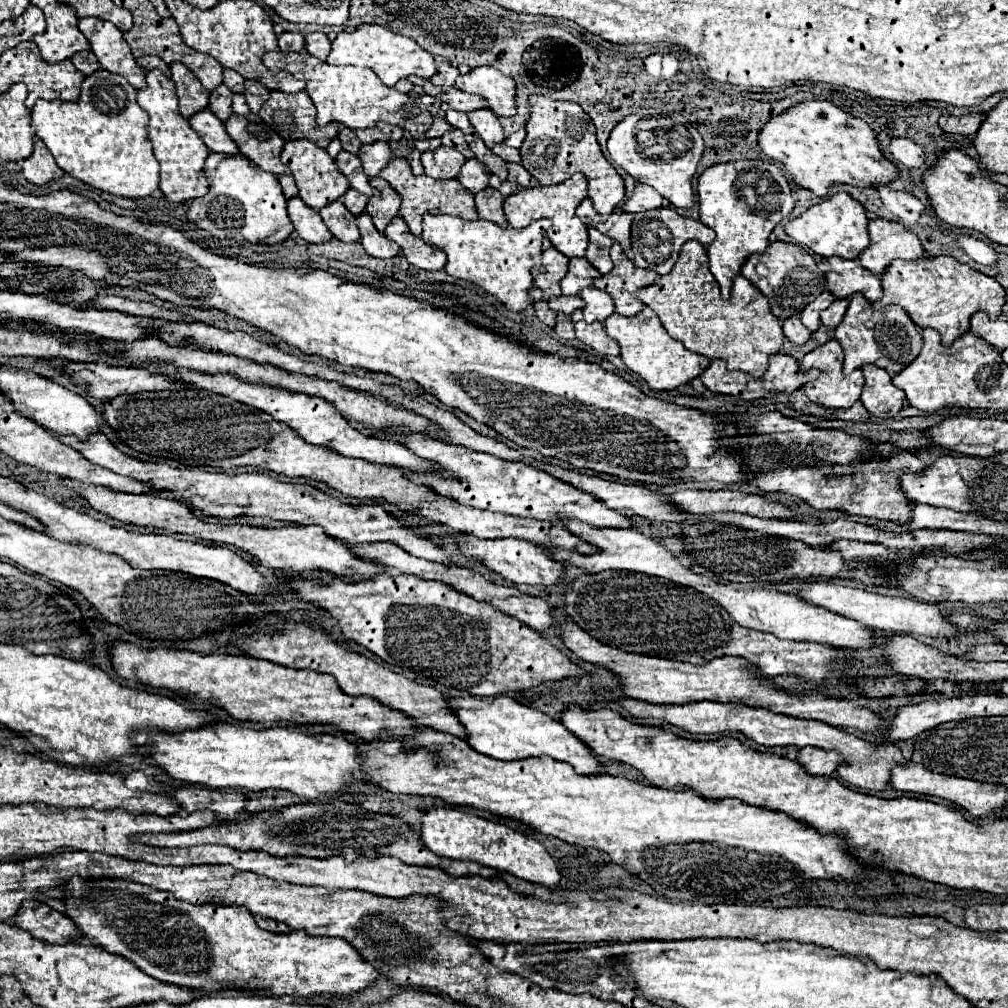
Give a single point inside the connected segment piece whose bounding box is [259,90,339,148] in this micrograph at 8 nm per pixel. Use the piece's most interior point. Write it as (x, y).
(292, 116)

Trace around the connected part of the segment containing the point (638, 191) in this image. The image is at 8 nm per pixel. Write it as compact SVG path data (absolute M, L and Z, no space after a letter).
M637 184L633 196L623 204L623 212L645 212L663 206L663 196L647 184Z

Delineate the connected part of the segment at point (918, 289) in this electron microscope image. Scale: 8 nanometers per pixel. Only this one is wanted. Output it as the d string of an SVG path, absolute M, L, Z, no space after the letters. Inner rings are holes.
M923 256L921 260L897 260L881 276L881 286L883 286L885 296L879 302L875 302L873 306L881 306L881 308L885 308L889 304L901 306L919 328L935 328L941 334L943 346L951 346L961 334L969 332L969 320L975 312L983 310L989 314L989 318L997 318L1005 304L1005 290L1001 288L1001 284L997 280L969 268L967 264L963 264L951 256L939 256L939 258Z

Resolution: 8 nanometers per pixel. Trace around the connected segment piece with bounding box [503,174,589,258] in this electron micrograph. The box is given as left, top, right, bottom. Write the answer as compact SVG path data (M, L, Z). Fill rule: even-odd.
M575 174L573 178L569 178L557 186L537 186L537 188L527 188L513 196L507 196L503 208L505 208L509 226L513 226L517 230L527 228L533 220L549 218L553 224L549 228L547 238L553 242L553 246L567 258L583 258L585 250L587 250L587 240L589 240L587 226L575 214L575 208L583 202L583 198L587 198L587 182L585 182L583 174Z

